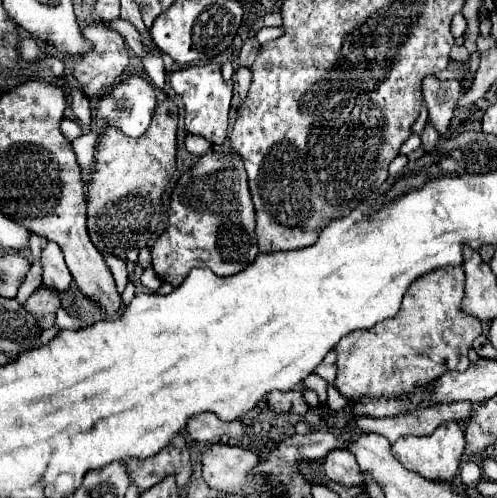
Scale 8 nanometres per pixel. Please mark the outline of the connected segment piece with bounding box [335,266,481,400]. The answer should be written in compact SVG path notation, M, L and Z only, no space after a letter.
M439 268L437 272L429 272L429 276L421 276L413 288L405 294L405 300L401 304L399 314L393 320L383 320L377 324L377 328L371 330L357 330L345 336L337 344L337 380L335 386L345 398L355 396L399 396L403 392L413 392L415 386L437 380L447 370L463 372L469 366L467 352L473 344L473 340L481 334L481 322L473 320L471 316L465 316L461 312L461 300L463 300L463 288L465 288L465 274L463 268Z

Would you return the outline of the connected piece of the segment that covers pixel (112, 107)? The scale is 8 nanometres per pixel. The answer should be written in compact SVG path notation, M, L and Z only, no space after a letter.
M137 74L127 76L111 92L103 94L101 100L95 104L95 118L97 118L95 132L99 136L103 132L103 128L113 126L113 128L119 128L129 138L139 138L147 132L153 112L155 112L155 106L157 106L157 92L151 86L151 82L147 82L145 78L141 78Z

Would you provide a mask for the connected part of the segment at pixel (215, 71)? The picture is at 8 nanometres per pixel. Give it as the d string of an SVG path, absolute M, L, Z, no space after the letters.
M205 62L199 66L177 70L169 76L169 84L183 98L185 132L203 136L211 144L223 144L227 138L227 120L229 120L229 106L231 106L231 96L233 96L233 82L221 76L219 64Z

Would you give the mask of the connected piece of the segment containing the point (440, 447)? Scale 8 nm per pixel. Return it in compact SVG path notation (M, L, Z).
M449 422L449 424L441 424L441 428L437 428L431 436L423 436L423 438L403 436L403 438L399 438L391 446L391 452L405 468L409 468L429 480L451 482L459 470L459 464L463 458L463 448L465 448L463 430L459 428L457 422Z

